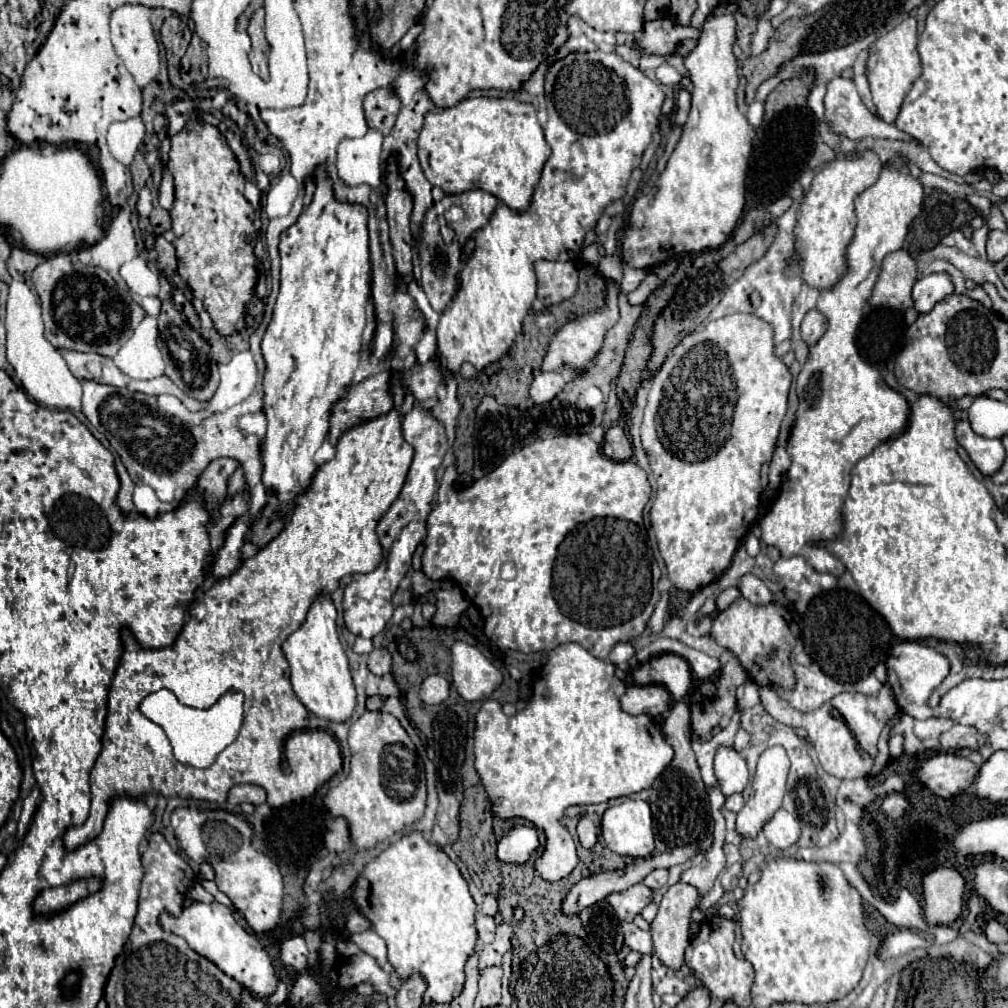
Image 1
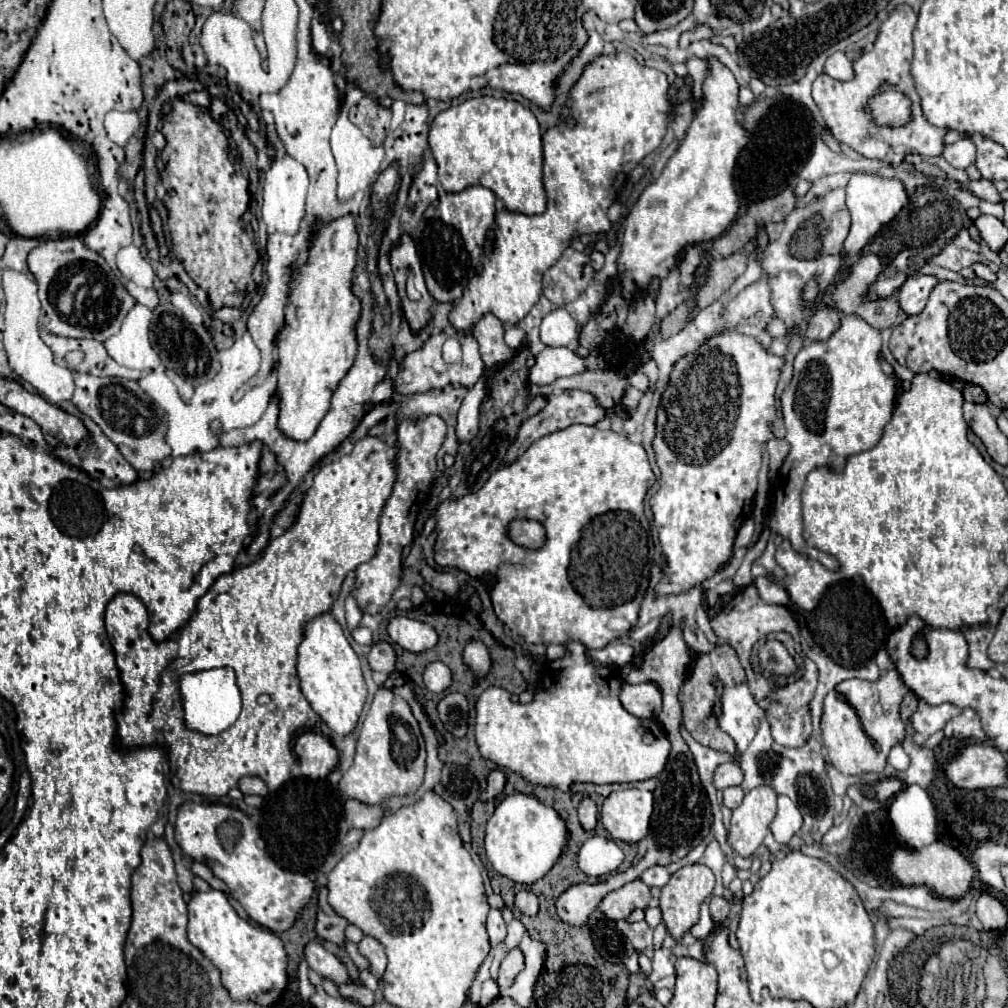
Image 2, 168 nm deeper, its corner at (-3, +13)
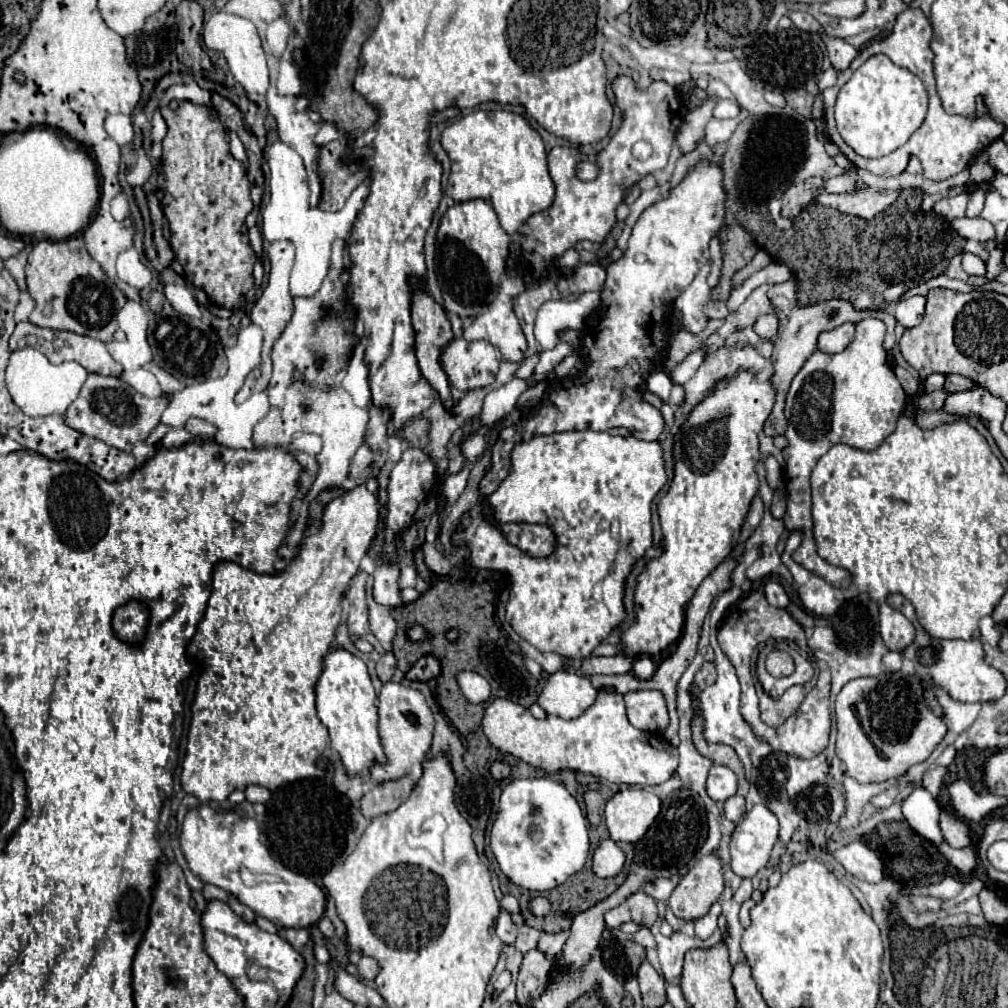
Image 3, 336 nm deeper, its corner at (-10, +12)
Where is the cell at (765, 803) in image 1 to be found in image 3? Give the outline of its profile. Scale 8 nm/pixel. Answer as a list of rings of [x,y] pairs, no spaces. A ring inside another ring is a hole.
[[[758,805],[750,813],[744,815],[744,819],[736,825],[730,841],[730,867],[732,871],[742,879],[752,879],[760,869],[766,867],[772,847],[778,841],[778,819],[776,815],[770,815],[766,807]]]

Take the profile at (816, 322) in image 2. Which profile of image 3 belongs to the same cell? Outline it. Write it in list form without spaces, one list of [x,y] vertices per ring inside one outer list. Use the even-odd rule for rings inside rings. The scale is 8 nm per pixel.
[[[844,323],[842,327],[836,327],[834,331],[826,331],[818,339],[818,349],[824,353],[840,353],[844,351],[852,339],[854,339],[854,323]]]

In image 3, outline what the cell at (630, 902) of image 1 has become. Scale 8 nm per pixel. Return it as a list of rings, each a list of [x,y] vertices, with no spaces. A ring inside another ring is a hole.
[[[642,891],[630,895],[622,905],[610,909],[606,913],[606,927],[618,929],[626,921],[634,921],[642,927],[652,927],[654,921],[658,919],[658,909],[654,899],[648,895],[642,895]]]

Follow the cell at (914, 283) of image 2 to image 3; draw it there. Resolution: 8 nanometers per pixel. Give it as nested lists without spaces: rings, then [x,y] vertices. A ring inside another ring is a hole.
[[[910,297],[910,299],[898,301],[894,307],[894,317],[900,325],[904,325],[906,329],[912,329],[922,321],[924,305],[926,305],[924,297]]]

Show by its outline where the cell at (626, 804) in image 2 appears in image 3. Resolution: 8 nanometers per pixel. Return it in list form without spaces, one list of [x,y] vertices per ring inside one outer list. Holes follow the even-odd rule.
[[[636,787],[620,789],[604,807],[610,837],[626,843],[640,841],[660,810],[661,800],[654,793]]]

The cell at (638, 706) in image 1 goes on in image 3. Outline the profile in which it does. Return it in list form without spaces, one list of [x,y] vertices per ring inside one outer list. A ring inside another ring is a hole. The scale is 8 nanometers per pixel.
[[[634,691],[624,695],[628,721],[640,731],[662,733],[666,731],[670,719],[664,695],[660,691]]]

